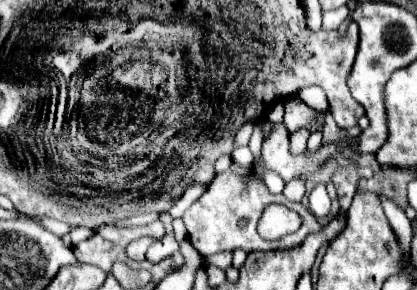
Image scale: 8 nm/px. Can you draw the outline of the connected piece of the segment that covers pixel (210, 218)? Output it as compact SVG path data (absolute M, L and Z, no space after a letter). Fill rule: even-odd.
M232 162L232 166L224 174L216 176L216 180L208 186L208 190L186 210L186 214L182 216L182 222L188 230L190 244L202 256L212 256L212 254L224 252L224 250L232 252L234 248L242 248L246 253L268 252L274 248L292 248L292 246L300 246L310 232L320 232L324 228L324 224L318 222L318 218L312 216L310 210L304 208L300 202L290 202L284 198L284 194L270 194L266 184L260 178L256 178L256 174L252 170L248 170L236 162ZM272 202L292 206L304 218L304 226L296 234L288 234L276 242L268 242L268 240L260 238L256 232L260 214ZM244 218L246 218L246 224L240 226L240 220L244 220Z

